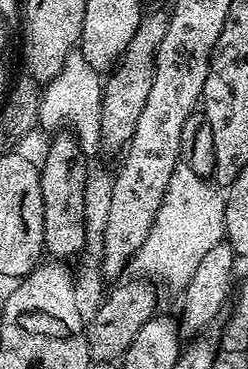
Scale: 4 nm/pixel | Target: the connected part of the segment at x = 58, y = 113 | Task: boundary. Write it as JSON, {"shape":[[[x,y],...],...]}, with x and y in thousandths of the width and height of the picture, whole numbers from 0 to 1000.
{"shape":[[[294,133],[266,154],[266,165],[250,176],[234,209],[206,214],[198,225],[173,228],[161,295],[165,347],[194,352],[194,360],[226,360],[246,350],[270,347],[286,363],[302,366],[323,382],[323,396],[343,412],[371,415],[383,398],[407,396],[403,385],[403,249],[411,244],[407,195],[383,192],[363,176],[363,165],[347,165],[347,154],[331,154],[319,136]]]}

